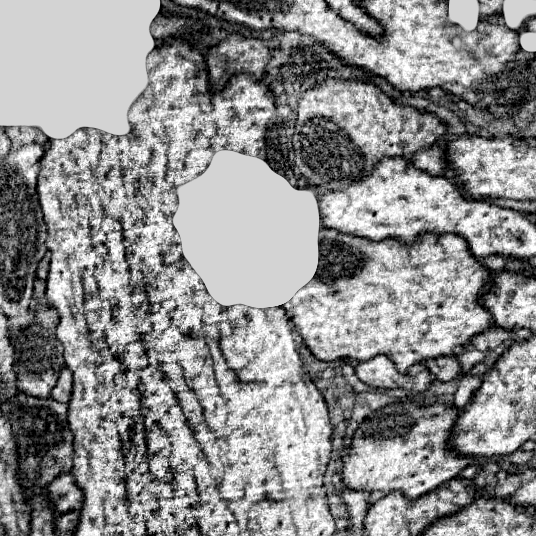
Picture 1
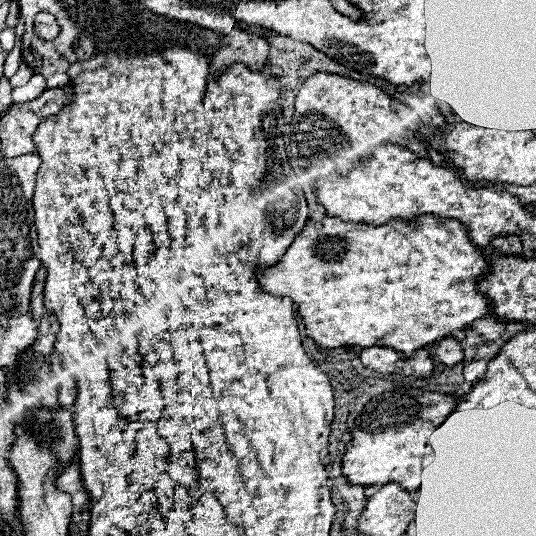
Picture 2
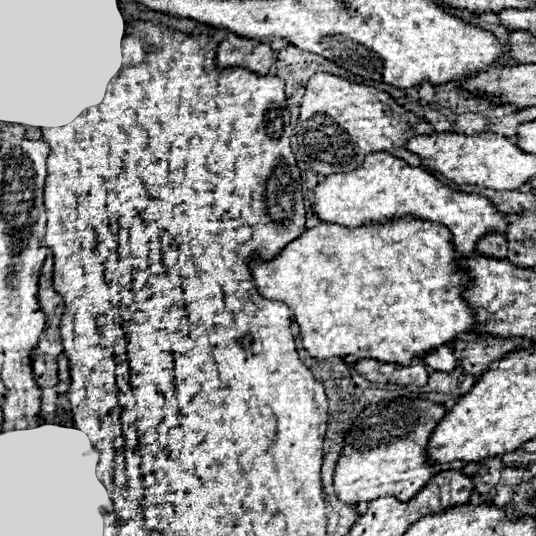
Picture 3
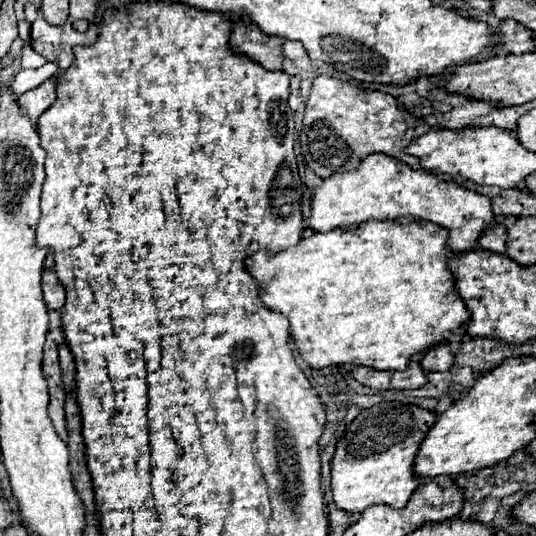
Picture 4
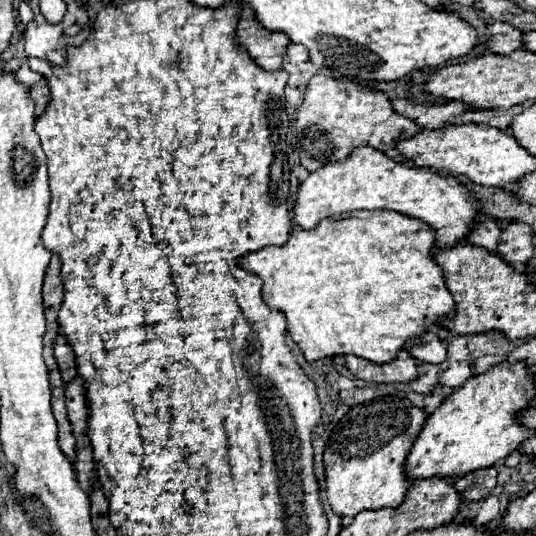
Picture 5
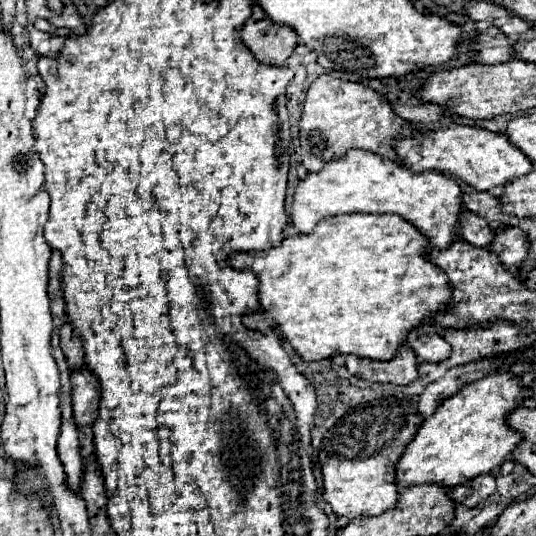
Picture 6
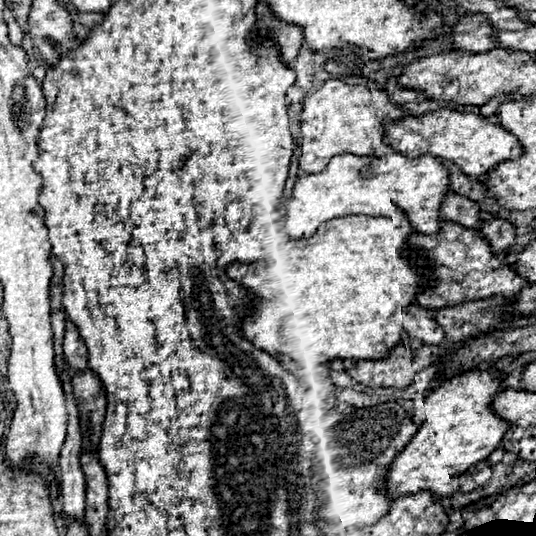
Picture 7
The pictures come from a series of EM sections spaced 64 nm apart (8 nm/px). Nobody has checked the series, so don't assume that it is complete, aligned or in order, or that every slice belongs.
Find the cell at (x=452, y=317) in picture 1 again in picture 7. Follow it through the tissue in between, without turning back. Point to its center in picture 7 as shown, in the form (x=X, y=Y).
(x=347, y=293)

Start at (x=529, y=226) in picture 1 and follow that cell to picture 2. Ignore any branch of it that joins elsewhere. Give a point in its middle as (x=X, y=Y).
(x=396, y=184)

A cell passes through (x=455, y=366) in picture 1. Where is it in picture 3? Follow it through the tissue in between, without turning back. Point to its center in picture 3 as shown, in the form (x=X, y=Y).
(x=443, y=359)

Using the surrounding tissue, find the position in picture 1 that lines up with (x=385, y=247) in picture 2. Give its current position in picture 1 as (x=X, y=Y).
(x=379, y=259)

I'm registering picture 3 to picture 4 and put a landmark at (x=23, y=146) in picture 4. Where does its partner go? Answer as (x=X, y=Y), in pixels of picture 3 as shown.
(x=25, y=149)

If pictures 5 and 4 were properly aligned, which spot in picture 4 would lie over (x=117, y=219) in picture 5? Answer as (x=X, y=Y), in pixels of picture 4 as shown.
(x=115, y=213)

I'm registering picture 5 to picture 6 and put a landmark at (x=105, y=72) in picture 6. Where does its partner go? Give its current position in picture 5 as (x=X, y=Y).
(x=104, y=72)

